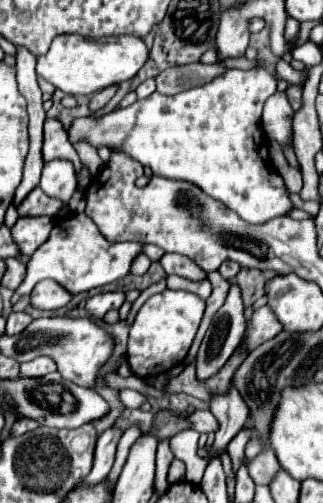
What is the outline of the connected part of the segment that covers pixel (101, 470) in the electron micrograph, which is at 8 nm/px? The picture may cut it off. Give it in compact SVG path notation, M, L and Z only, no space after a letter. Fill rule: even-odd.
M115 426L109 428L109 430L105 430L99 436L97 446L95 446L93 468L87 474L87 478L83 480L83 484L89 484L89 486L93 484L95 486L95 484L101 484L107 478L107 474L109 474L109 470L113 466L113 460L115 460L115 450L117 450L119 438L121 438L121 430L115 428Z

